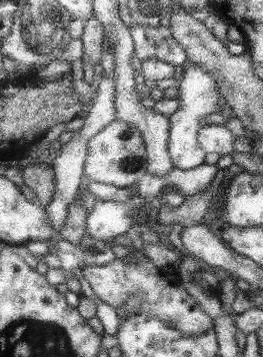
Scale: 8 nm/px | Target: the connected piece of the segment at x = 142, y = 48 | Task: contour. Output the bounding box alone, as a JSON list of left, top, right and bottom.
[131,23,187,68]

